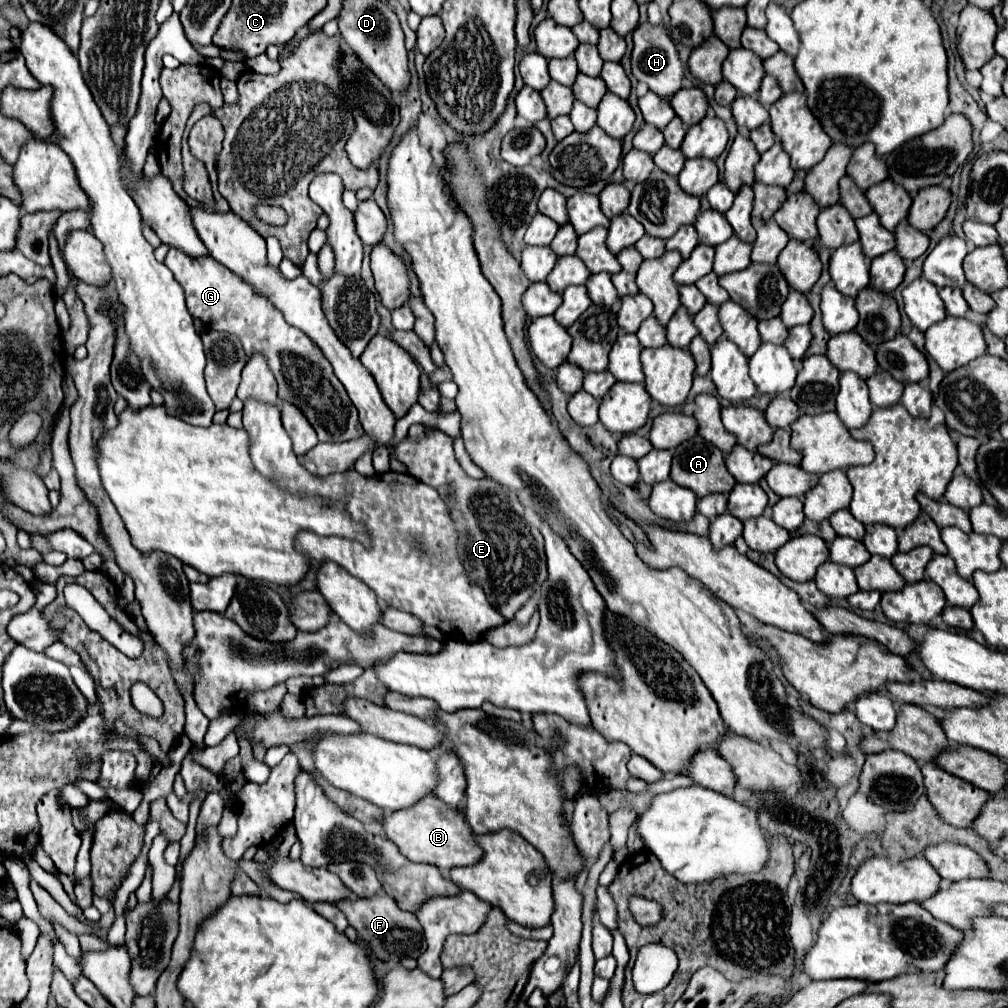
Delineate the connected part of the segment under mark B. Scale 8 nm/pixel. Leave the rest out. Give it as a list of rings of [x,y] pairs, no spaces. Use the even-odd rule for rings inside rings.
[[[432,794],[412,804],[412,808],[388,812],[388,816],[382,818],[382,828],[386,838],[392,840],[408,860],[432,864],[440,870],[450,870],[454,866],[470,866],[482,856],[480,848],[474,844],[474,834],[462,814],[454,808],[448,808]]]

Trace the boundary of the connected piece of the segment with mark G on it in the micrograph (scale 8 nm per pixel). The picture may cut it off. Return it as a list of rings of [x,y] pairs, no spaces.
[[[170,248],[164,264],[184,288],[186,306],[194,318],[200,318],[208,330],[238,336],[246,358],[262,354],[268,360],[268,366],[278,382],[278,396],[290,404],[296,404],[304,412],[318,434],[318,442],[346,442],[364,434],[358,422],[358,412],[344,386],[334,376],[328,358],[302,330],[284,320],[284,314],[272,304],[272,300],[266,300],[266,296],[254,292],[244,278],[228,272],[228,268],[210,256],[192,260],[184,252]]]

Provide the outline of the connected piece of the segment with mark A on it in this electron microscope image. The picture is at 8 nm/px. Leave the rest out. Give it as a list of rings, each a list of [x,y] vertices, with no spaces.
[[[692,436],[690,440],[686,440],[684,444],[680,444],[674,452],[674,460],[672,460],[672,472],[670,472],[670,478],[684,486],[684,488],[690,488],[698,494],[698,498],[710,494],[710,492],[722,492],[722,494],[728,494],[736,480],[730,476],[730,472],[726,470],[724,466],[724,454],[710,442],[706,442],[702,436]]]

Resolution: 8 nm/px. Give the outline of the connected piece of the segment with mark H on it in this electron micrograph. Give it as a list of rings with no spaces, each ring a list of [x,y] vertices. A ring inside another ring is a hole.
[[[644,22],[634,30],[634,50],[632,50],[632,74],[636,80],[646,82],[648,88],[660,98],[672,98],[682,88],[684,66],[680,62],[676,44],[670,40],[664,24]]]

